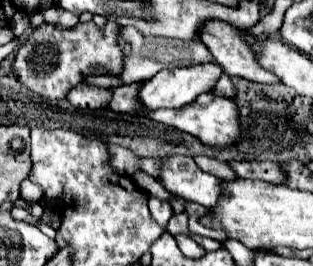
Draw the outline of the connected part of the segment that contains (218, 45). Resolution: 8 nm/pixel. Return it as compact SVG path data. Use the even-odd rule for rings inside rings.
M207 20L199 30L199 40L209 48L215 60L229 76L243 76L261 84L277 84L279 78L273 72L261 68L255 54L243 44L241 34L231 24L221 20Z

